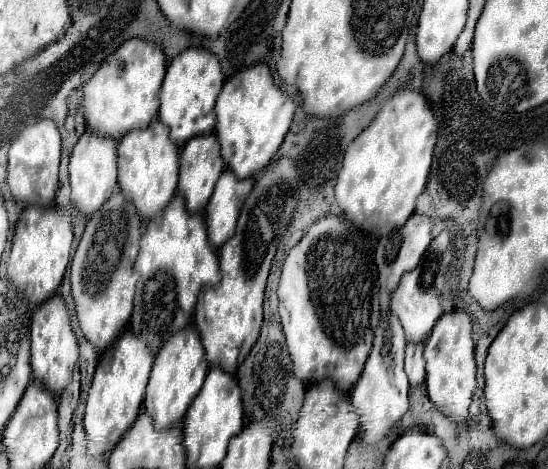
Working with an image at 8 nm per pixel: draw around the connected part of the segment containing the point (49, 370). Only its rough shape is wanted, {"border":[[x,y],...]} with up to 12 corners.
{"border":[[61,296],[31,318],[33,376],[61,394],[79,358]]}

